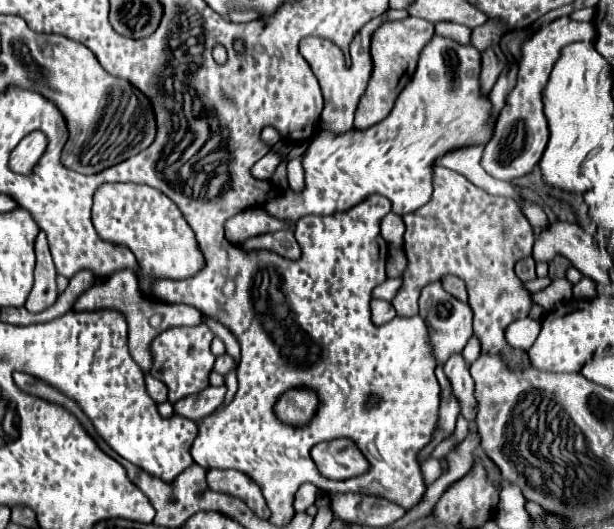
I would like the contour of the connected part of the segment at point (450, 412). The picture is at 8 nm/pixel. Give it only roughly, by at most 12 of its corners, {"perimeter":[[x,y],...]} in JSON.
{"perimeter":[[443,365],[435,369],[441,385],[440,418],[431,443],[419,453],[419,463],[443,437],[453,433],[459,403]]}

